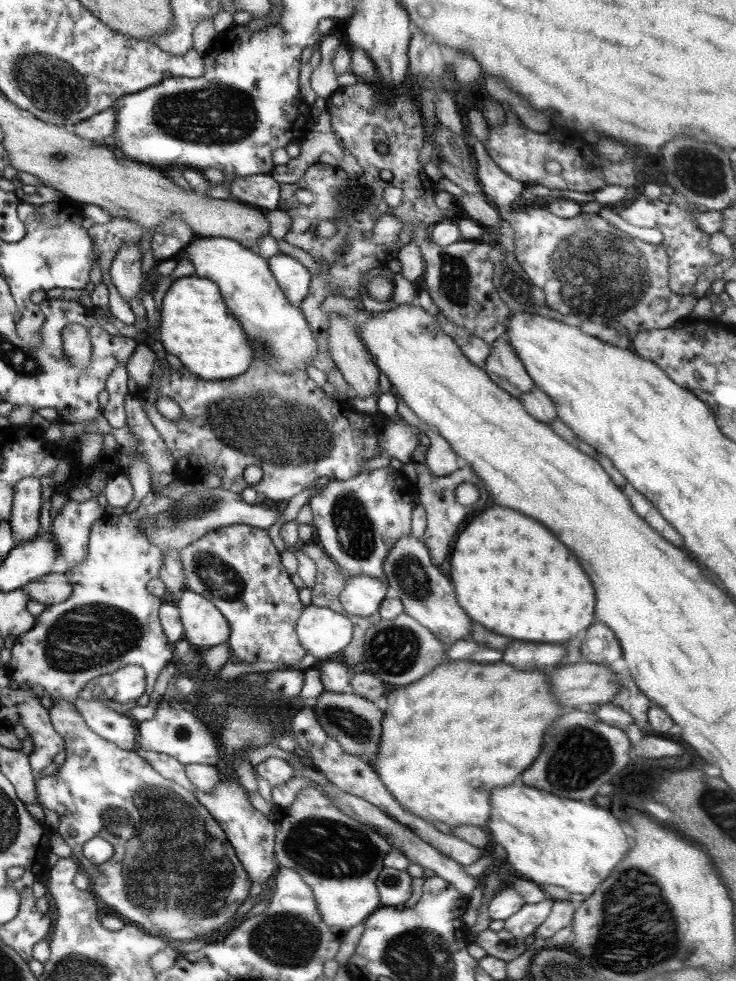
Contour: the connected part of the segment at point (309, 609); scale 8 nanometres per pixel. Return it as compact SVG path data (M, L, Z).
M313 604L302 608L294 630L303 650L319 661L341 653L352 636L345 614Z

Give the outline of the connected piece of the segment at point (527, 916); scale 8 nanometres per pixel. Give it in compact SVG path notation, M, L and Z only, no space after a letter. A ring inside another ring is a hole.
M546 898L543 902L537 904L525 903L521 908L517 909L517 912L504 920L502 929L519 940L527 938L540 926L541 921L545 920L545 917L549 914L552 901L551 898Z

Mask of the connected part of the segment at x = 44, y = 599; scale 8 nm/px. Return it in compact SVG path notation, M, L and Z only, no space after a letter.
M47 574L24 587L29 601L39 602L46 608L51 604L57 604L66 600L72 592L68 580L64 574Z

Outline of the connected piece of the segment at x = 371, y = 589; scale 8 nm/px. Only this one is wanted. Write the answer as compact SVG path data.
M366 575L346 578L338 600L343 612L366 618L378 612L388 586Z

